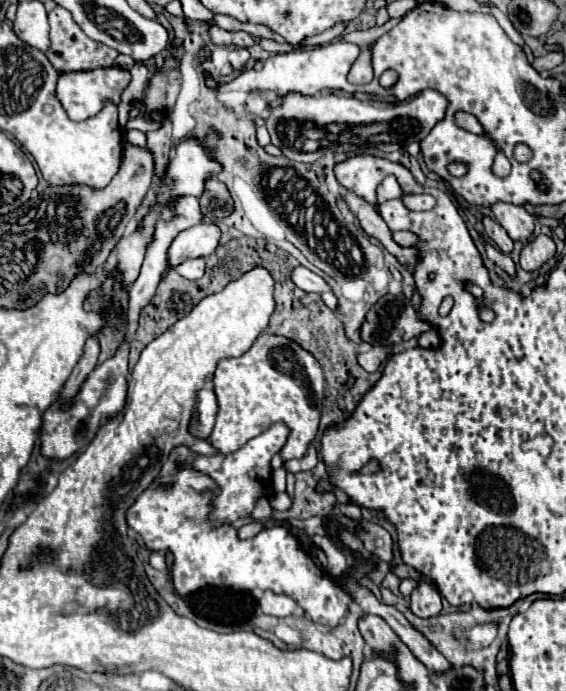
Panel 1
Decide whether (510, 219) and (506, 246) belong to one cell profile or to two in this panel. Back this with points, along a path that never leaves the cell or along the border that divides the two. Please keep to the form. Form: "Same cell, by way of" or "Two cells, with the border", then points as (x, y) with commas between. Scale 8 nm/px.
Two cells, with the border (495, 220), (505, 228), (505, 231), (507, 231), (509, 237), (514, 242)

